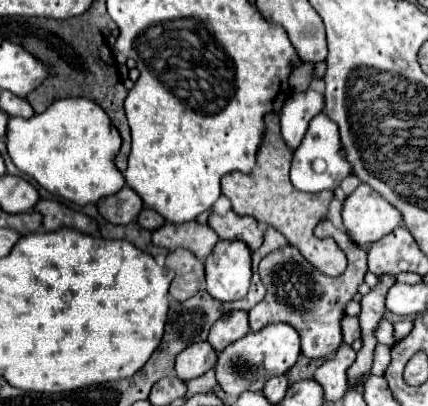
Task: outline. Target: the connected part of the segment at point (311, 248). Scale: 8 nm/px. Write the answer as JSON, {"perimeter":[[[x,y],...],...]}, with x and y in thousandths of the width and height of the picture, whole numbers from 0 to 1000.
{"perimeter":[[[621,281],[617,286],[621,325],[617,345],[603,365],[598,409],[584,429],[542,424],[519,433],[519,478],[542,498],[542,517],[556,532],[589,532],[612,557],[636,557],[640,567],[659,571],[668,591],[706,621],[706,631],[743,660],[762,680],[794,680],[808,665],[808,631],[794,611],[785,611],[785,596],[776,591],[743,591],[734,581],[738,552],[762,537],[766,502],[776,493],[776,473],[696,473],[678,448],[678,394],[682,369],[668,360],[668,350],[654,335],[654,296],[650,281]]]}

